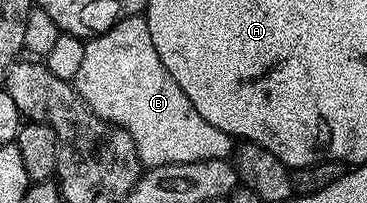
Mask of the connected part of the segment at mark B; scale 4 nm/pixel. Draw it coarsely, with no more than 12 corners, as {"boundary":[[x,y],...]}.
{"boundary":[[145,16],[83,44],[76,88],[143,166],[220,161]]}

